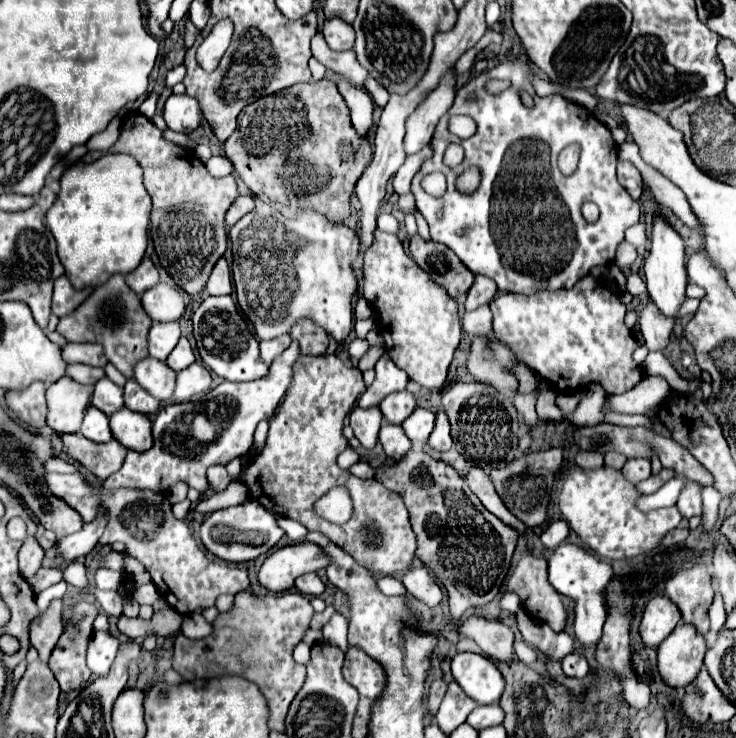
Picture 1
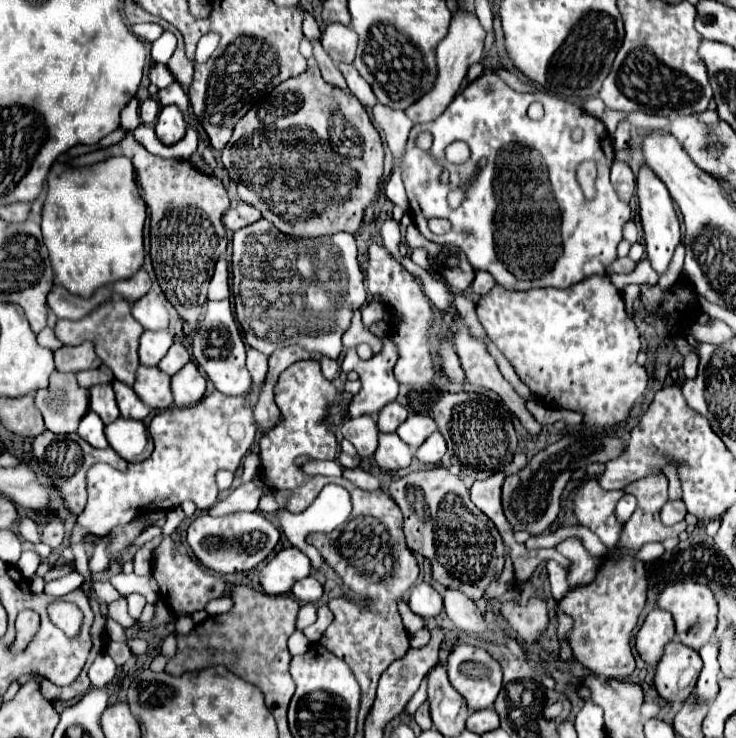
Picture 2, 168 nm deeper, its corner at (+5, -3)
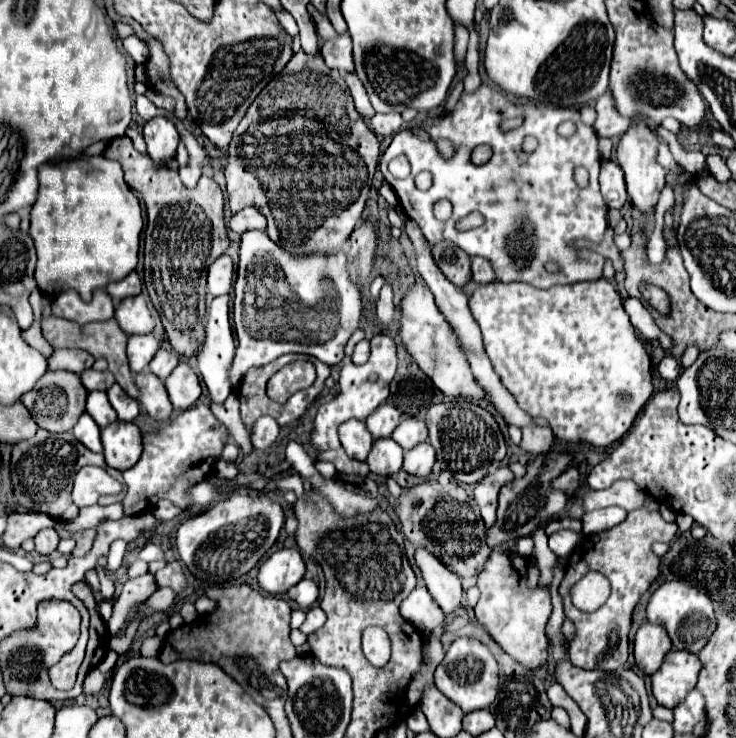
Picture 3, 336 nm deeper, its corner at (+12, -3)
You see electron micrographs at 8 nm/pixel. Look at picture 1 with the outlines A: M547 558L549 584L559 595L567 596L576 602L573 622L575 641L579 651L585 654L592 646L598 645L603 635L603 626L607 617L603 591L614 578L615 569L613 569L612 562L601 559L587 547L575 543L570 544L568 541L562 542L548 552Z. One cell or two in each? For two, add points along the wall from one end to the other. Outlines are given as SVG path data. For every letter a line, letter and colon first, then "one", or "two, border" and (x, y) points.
A: one

